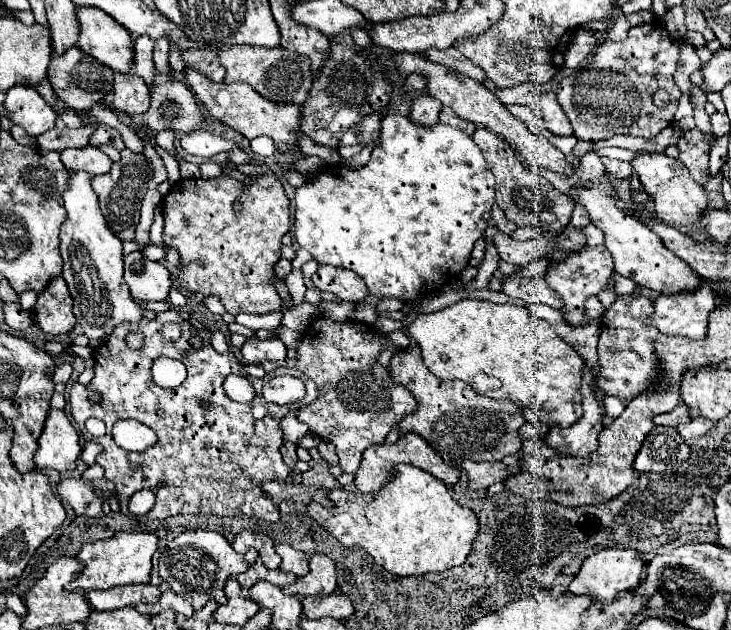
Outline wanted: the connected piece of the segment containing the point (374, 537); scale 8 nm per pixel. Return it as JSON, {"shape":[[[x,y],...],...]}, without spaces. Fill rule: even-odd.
{"shape":[[[400,464],[380,492],[360,494],[330,490],[328,498],[336,506],[308,506],[308,514],[342,546],[364,548],[378,566],[402,578],[442,572],[462,564],[472,552],[472,542],[480,528],[476,512],[454,502],[448,486],[444,486],[436,476],[410,464]],[[392,506],[412,508],[396,512]]]}

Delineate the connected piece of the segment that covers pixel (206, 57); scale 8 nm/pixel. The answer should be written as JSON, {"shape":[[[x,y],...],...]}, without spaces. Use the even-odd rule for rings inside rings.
{"shape":[[[200,48],[200,50],[184,50],[182,52],[184,64],[198,68],[202,74],[206,74],[214,82],[224,80],[224,66],[220,66],[218,54],[212,48]]]}

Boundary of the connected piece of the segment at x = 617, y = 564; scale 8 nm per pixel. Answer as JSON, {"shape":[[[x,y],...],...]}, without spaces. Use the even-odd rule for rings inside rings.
{"shape":[[[602,548],[594,554],[590,554],[582,566],[576,578],[572,580],[568,592],[572,594],[590,594],[600,602],[610,602],[612,598],[618,596],[618,592],[624,590],[634,590],[640,586],[642,580],[642,570],[646,568],[646,560],[642,560],[642,554],[638,550],[630,548]]]}

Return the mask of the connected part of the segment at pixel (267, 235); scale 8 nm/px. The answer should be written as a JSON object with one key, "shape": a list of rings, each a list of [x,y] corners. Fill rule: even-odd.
{"shape":[[[218,176],[212,180],[196,178],[196,180],[178,180],[170,194],[164,198],[164,242],[172,246],[180,254],[180,272],[178,284],[202,296],[218,296],[230,314],[268,314],[280,310],[280,296],[276,288],[270,284],[274,278],[274,264],[280,260],[282,236],[288,232],[288,198],[280,180],[274,176],[274,184],[270,180],[256,180],[250,190],[242,190],[242,184],[232,176]],[[240,200],[242,210],[234,212],[232,204]]]}

